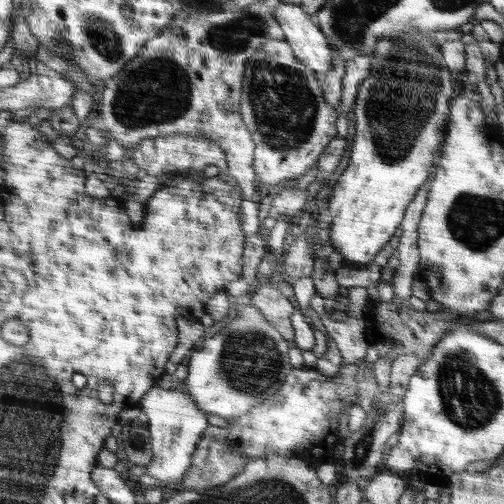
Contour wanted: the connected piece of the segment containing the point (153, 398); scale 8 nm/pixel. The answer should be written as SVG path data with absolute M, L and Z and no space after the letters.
M179 380L174 388L161 388L156 384L145 394L139 407L147 415L146 421L150 425L150 436L153 439L154 457L147 465L146 474L164 484L180 482L191 466L198 441L202 438L204 430L208 428L206 414L194 404L184 382Z

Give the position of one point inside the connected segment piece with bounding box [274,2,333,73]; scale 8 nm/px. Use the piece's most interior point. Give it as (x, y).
(309, 44)

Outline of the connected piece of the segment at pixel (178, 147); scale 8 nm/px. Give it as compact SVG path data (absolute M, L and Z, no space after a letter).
M174 134L174 136L160 136L142 141L136 148L125 150L124 158L132 159L140 170L146 171L146 176L158 177L162 173L190 174L203 171L209 164L215 164L222 168L222 166L226 166L225 156L224 150L208 138L192 138L192 136L184 136L184 134Z

